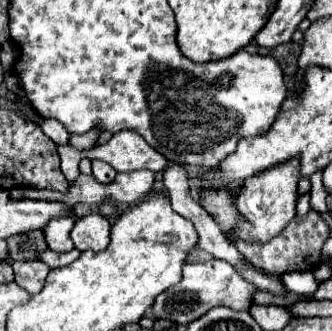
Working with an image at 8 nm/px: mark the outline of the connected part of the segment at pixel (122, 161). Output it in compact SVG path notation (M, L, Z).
M123 130L111 136L111 140L103 146L95 146L85 150L89 160L103 160L113 166L117 172L133 172L133 170L151 170L161 172L167 166L167 158L163 158L155 148L151 148L143 136L133 130Z

